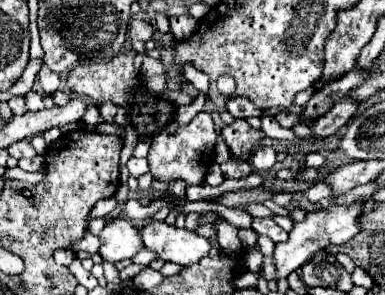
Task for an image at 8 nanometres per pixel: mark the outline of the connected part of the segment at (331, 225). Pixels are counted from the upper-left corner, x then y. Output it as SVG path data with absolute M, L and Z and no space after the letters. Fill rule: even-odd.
M356 201L350 207L330 207L326 211L316 211L306 215L302 223L294 223L294 229L290 231L290 237L286 243L276 243L274 249L274 265L278 279L288 277L292 271L302 267L308 259L312 259L316 253L326 249L328 245L344 245L358 233L358 217L360 217L362 201Z

